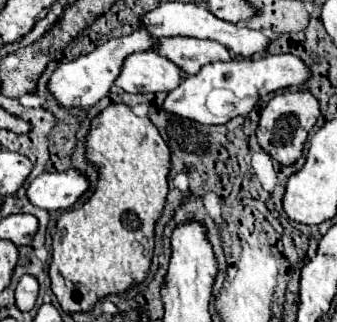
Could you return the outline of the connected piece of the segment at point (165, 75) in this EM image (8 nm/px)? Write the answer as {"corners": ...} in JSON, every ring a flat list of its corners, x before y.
{"corners":[[157,51,133,53,125,59,115,85,127,93,167,93,183,81,183,71]]}

